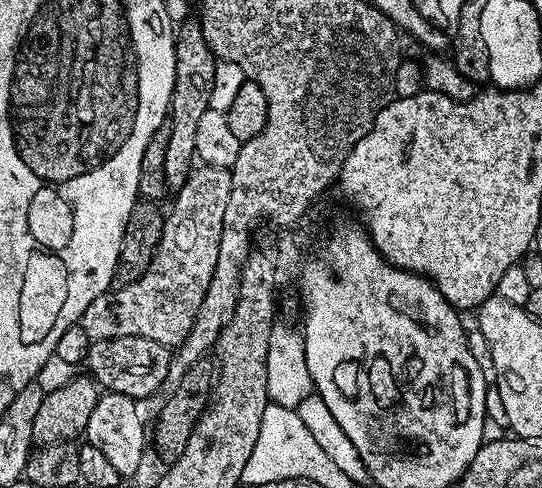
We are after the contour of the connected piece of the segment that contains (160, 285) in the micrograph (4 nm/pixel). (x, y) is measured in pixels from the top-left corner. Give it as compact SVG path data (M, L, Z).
M205 164L192 169L185 187L181 187L174 194L175 202L171 205L171 213L169 209L163 218L163 230L157 243L157 251L153 255L153 263L149 263L141 279L112 288L97 299L93 299L89 307L85 307L81 318L85 335L89 335L92 341L113 339L115 336L141 336L155 339L170 347L182 345L197 319L197 311L201 311L205 291L209 291L209 283L213 283L213 273L217 271L217 253L221 251L221 231L225 219L225 207L229 207L230 194L229 169Z

